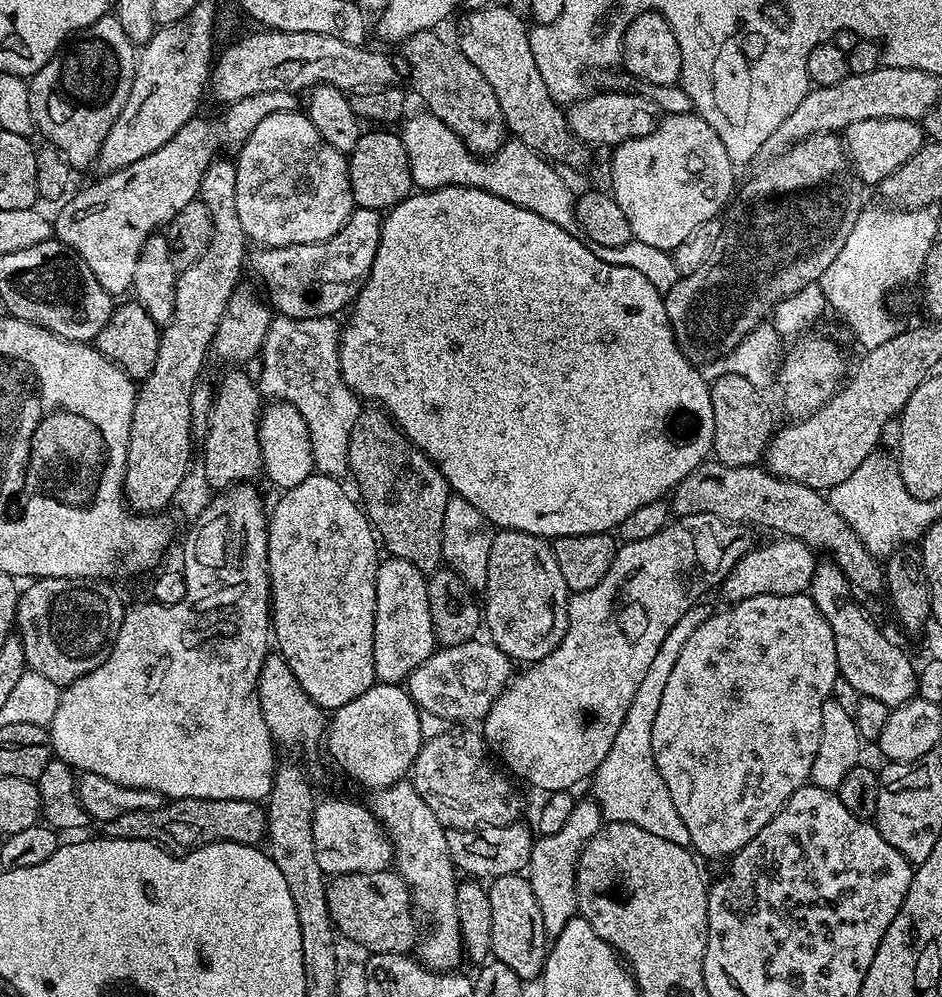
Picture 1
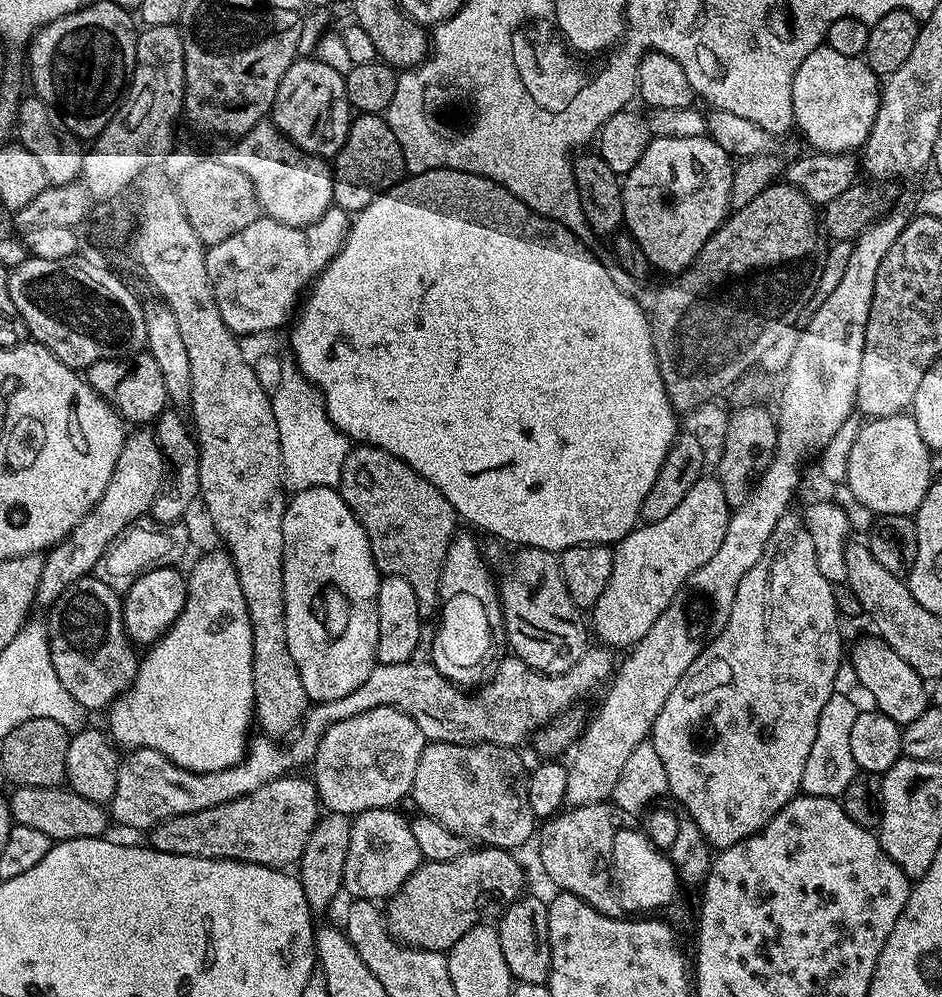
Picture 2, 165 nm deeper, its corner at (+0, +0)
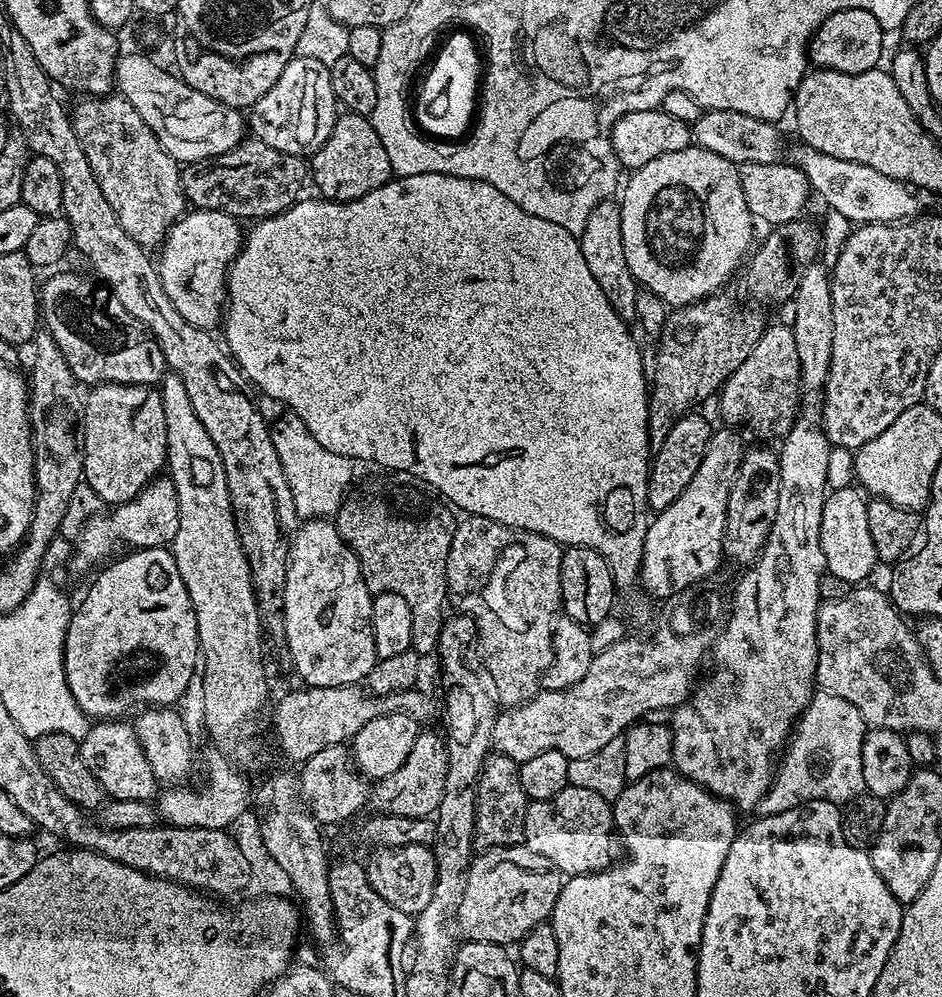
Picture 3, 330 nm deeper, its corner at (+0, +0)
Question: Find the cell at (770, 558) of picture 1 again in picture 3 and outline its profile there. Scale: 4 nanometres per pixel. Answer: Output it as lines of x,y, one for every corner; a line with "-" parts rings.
859,487
836,488
824,497
822,506
822,554
826,554
826,572
836,575
853,586
860,586
875,568
878,568
874,541
870,538
870,525
866,523
868,500

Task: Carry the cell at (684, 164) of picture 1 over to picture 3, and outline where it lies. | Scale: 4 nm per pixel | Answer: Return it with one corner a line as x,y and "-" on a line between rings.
693,146
674,150
674,154
662,154
662,158
646,162
646,166
635,169
629,176
632,177
628,185
627,180
623,185
624,197
619,197
618,203
622,214
622,250
636,283
662,298
672,310
717,295
735,274
736,267
738,272
745,263
753,247
754,218
746,206
746,194
742,194
739,167
710,150

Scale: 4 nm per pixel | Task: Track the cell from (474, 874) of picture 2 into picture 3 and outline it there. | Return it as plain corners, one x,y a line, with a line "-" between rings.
524,844
481,851
473,855
472,864
468,867
466,890
462,890
462,902
458,902
456,911
455,931
465,941
490,942
505,946
519,945
520,941
526,938
526,934
530,934
530,930
534,930
551,917
558,902
558,894
562,894
565,879
564,873
556,869
550,858
542,858
542,854
534,854
534,850
530,850

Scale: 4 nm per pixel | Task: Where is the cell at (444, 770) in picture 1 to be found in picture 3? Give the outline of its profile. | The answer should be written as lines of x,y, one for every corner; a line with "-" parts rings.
499,754
489,755
480,772
480,785
476,799
476,848
509,848
512,844
524,844
526,810
530,801
522,790
520,765

